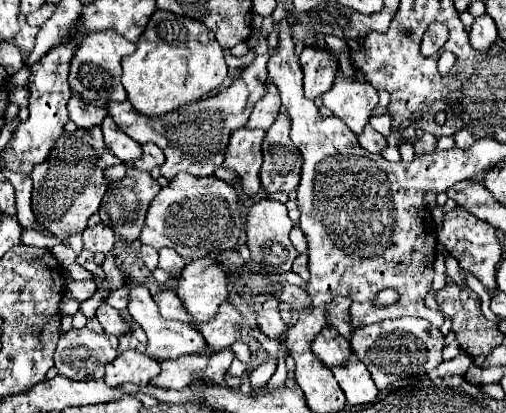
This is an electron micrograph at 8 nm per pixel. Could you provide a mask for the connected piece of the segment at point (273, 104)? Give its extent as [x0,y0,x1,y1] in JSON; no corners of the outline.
[245,81,281,131]

